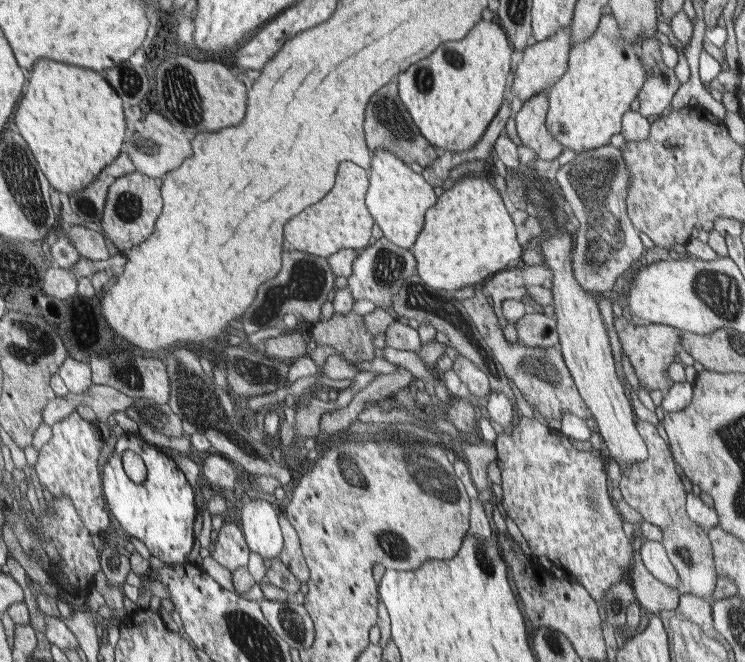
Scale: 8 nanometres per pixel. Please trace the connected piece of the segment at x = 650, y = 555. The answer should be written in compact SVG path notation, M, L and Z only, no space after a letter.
M645 540L638 550L640 562L656 580L670 588L680 588L679 574L660 541Z

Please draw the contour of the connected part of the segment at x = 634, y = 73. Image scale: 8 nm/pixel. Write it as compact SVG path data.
M605 14L599 20L599 26L586 39L571 46L568 68L562 78L553 84L548 91L548 113L546 124L548 132L555 136L555 140L563 144L564 149L572 149L575 155L584 150L592 150L599 146L608 145L615 134L622 131L622 117L630 111L630 105L640 89L644 87L647 72L640 60L638 50L634 44L623 39L621 28L616 17L612 14Z

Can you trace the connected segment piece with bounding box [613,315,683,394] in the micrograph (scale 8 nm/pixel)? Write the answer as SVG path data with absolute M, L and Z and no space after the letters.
M615 316L613 320L619 340L622 344L624 354L628 356L632 368L639 379L639 386L648 390L661 390L663 394L668 392L673 385L672 380L668 378L669 366L675 361L679 361L678 352L681 346L681 331L665 324L656 324L642 321L642 325L628 320L622 316Z

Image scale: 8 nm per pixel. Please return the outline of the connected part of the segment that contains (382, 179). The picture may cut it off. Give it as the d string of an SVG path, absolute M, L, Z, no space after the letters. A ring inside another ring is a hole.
M376 149L372 169L369 172L371 188L366 196L366 202L372 216L375 217L376 224L382 229L387 240L395 246L410 250L423 231L424 216L427 216L428 208L437 204L436 192L421 174L416 174L408 163L388 152L388 149Z

